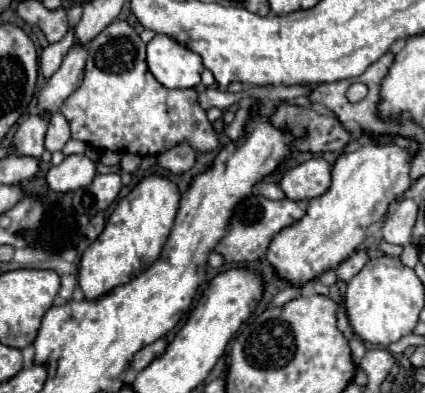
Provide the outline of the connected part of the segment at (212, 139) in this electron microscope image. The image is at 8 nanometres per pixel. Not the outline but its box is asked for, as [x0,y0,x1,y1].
[61,20,217,154]

